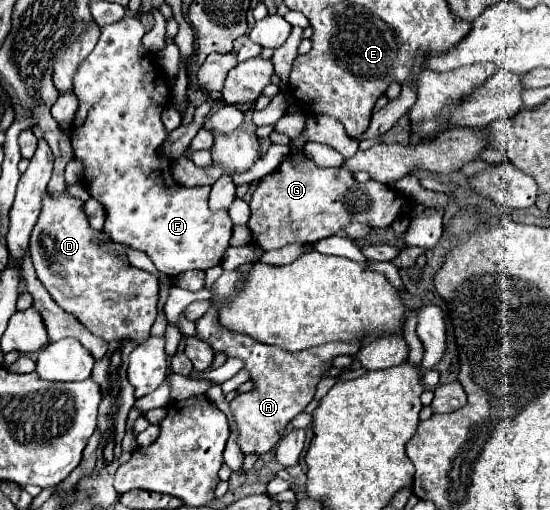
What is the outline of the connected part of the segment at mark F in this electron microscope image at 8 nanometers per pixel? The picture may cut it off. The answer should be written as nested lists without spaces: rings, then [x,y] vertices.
[[[124,16],[124,20],[102,28],[96,48],[80,64],[74,76],[74,94],[78,96],[80,106],[72,128],[72,146],[74,154],[86,162],[84,184],[88,186],[90,196],[108,208],[104,230],[114,242],[146,252],[160,272],[174,278],[186,270],[208,270],[220,266],[226,250],[230,248],[234,224],[226,210],[210,210],[208,194],[211,186],[179,186],[172,178],[170,162],[158,156],[160,144],[168,136],[160,120],[160,112],[170,104],[170,86],[168,80],[162,78],[156,58],[144,50],[144,34],[146,28],[136,16]]]

